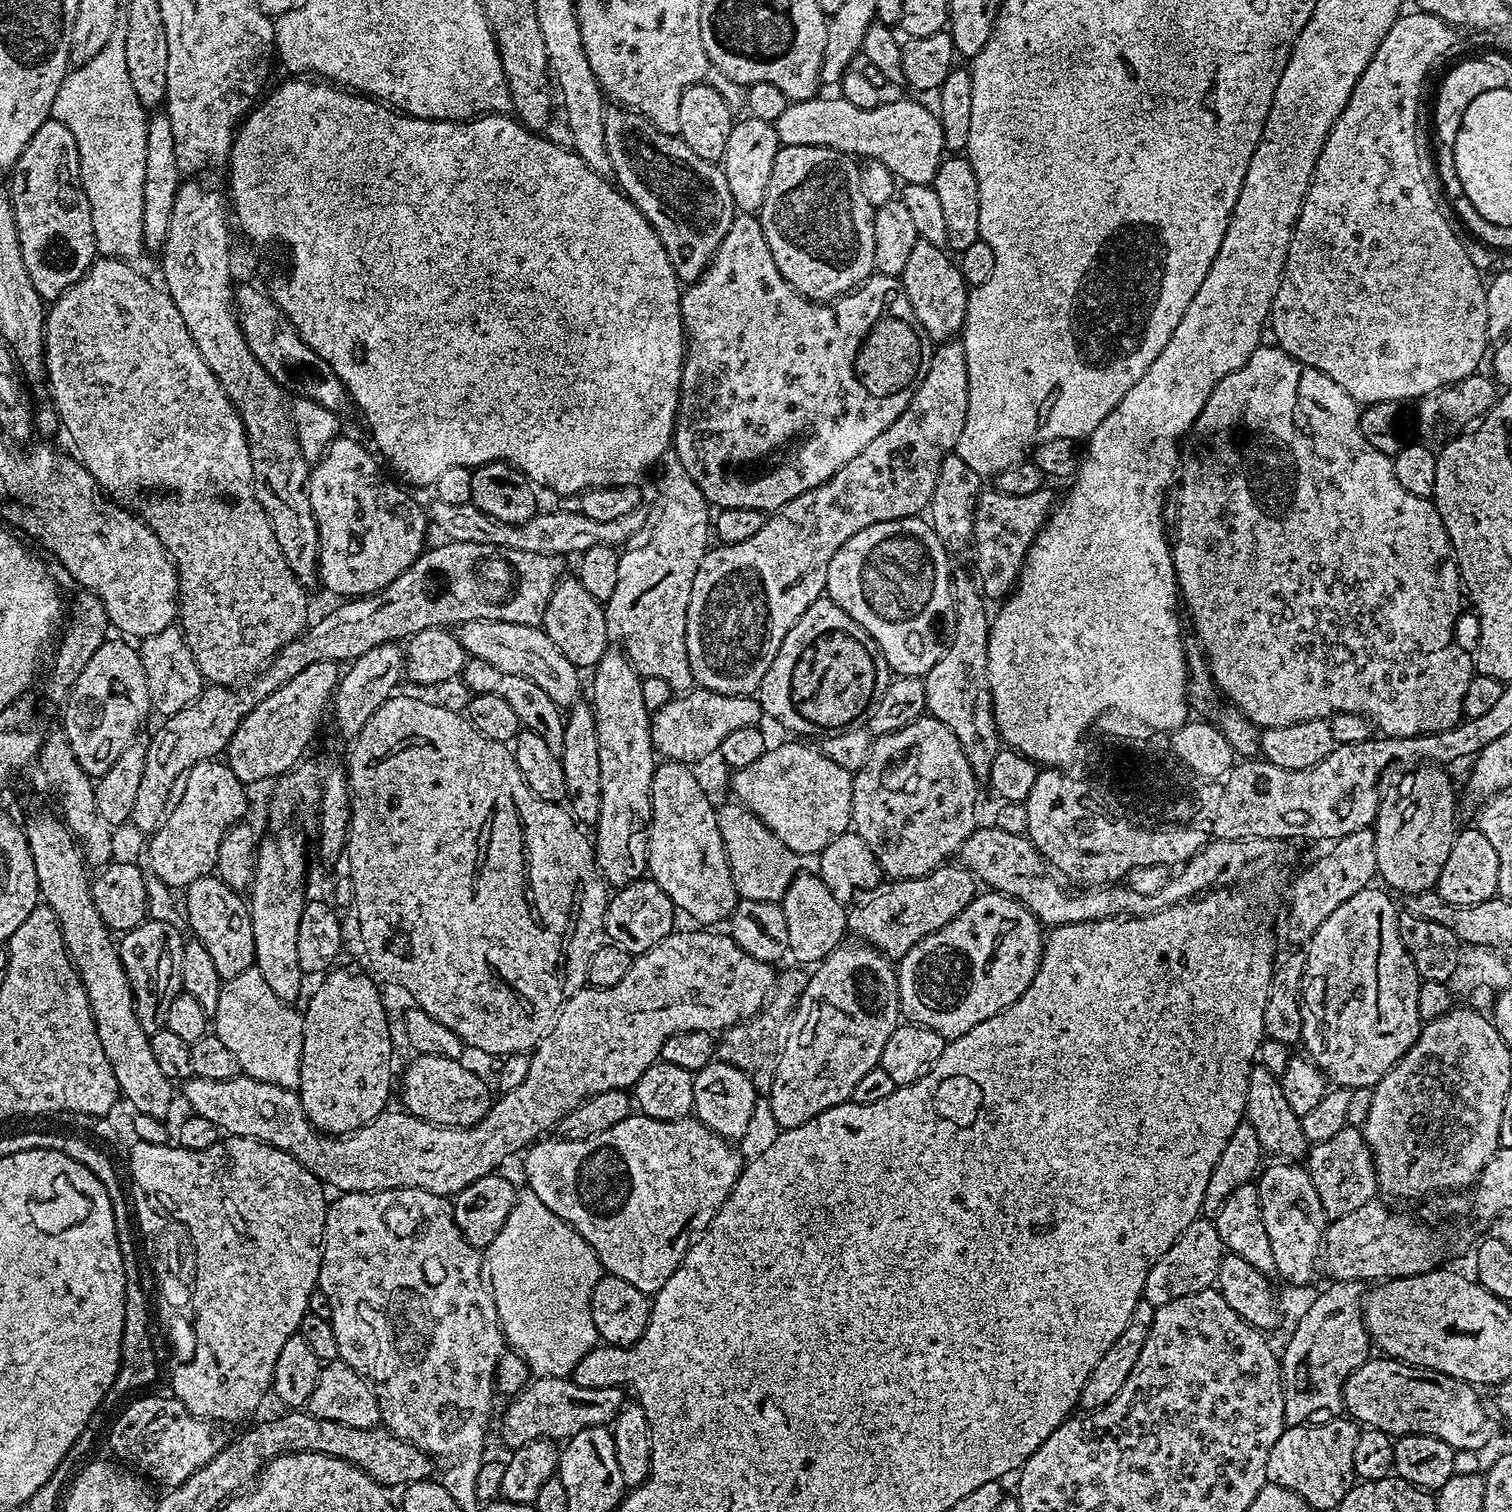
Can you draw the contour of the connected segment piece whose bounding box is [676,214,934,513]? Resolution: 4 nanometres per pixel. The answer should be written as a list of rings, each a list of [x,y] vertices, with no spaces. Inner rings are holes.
[[[752,214],[737,215],[736,221],[732,223],[732,229],[726,234],[722,246],[716,251],[716,259],[709,264],[708,269],[698,280],[683,289],[680,309],[684,319],[686,347],[680,383],[680,410],[676,413],[676,424],[688,424],[688,428],[692,428],[692,424],[696,424],[696,428],[704,424],[704,428],[700,428],[700,436],[704,436],[704,440],[712,440],[712,436],[716,436],[716,440],[712,440],[712,456],[716,456],[716,464],[723,464],[724,472],[728,476],[735,476],[732,484],[724,480],[724,488],[732,488],[732,492],[744,492],[740,500],[748,500],[748,504],[756,504],[754,510],[762,513],[779,510],[806,490],[829,480],[834,473],[842,470],[842,466],[846,466],[846,462],[850,462],[850,458],[858,458],[858,454],[862,454],[862,450],[866,450],[866,446],[870,446],[870,442],[874,442],[874,438],[878,438],[878,434],[882,434],[882,430],[889,428],[902,414],[902,410],[910,406],[910,398],[914,398],[914,394],[920,388],[922,373],[932,361],[934,342],[926,334],[922,322],[918,322],[910,306],[910,298],[906,294],[903,283],[897,277],[873,274],[859,288],[852,289],[848,295],[841,296],[831,303],[807,300],[805,296],[798,294],[788,285],[786,278],[782,278],[774,262],[774,254],[770,254],[770,246],[766,246],[760,221]],[[791,440],[804,441],[781,464],[776,464],[773,468],[758,473],[757,476],[745,476],[741,468],[743,464],[764,460],[775,448],[780,448]]]

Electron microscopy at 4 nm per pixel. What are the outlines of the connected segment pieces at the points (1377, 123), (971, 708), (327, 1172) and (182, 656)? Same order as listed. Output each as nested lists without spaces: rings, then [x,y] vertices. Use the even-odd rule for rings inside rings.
[[[1419,10],[1411,11],[1405,11],[1400,15],[1394,26],[1390,26],[1386,38],[1382,38],[1382,46],[1378,46],[1374,58],[1370,58],[1370,66],[1366,66],[1362,78],[1358,78],[1350,102],[1342,110],[1322,146],[1322,154],[1316,163],[1308,193],[1304,195],[1302,210],[1298,214],[1296,225],[1292,228],[1292,241],[1284,263],[1284,275],[1280,278],[1278,294],[1274,298],[1270,313],[1270,324],[1277,335],[1278,347],[1283,352],[1288,352],[1298,362],[1314,366],[1322,374],[1334,378],[1334,382],[1338,382],[1338,386],[1342,386],[1342,390],[1346,390],[1346,394],[1350,394],[1350,398],[1354,398],[1360,406],[1387,400],[1419,401],[1421,396],[1428,396],[1439,388],[1445,388],[1448,384],[1473,375],[1483,360],[1485,363],[1486,353],[1490,348],[1486,314],[1488,301],[1486,280],[1480,277],[1471,254],[1464,249],[1463,242],[1456,237],[1455,230],[1440,213],[1440,204],[1436,201],[1427,178],[1424,177],[1424,164],[1420,161],[1420,144],[1416,141],[1416,119],[1420,116],[1420,95],[1424,92],[1424,79],[1427,78],[1428,71],[1455,46],[1458,32],[1451,24],[1434,14],[1426,14]]]
[[[953,571],[952,598],[956,606],[956,628],[952,631],[952,643],[946,654],[930,666],[924,678],[926,686],[926,712],[942,722],[958,738],[962,754],[970,762],[977,781],[987,781],[990,765],[1000,753],[1002,741],[992,709],[992,691],[988,685],[988,630],[989,605],[980,591],[979,583],[971,571]]]
[[[696,930],[700,932],[680,931],[673,931],[671,936],[662,938],[662,942],[655,944],[649,952],[639,953],[633,959],[626,978],[622,978],[622,982],[618,982],[618,986],[610,986],[609,988],[585,986],[573,994],[560,1008],[559,1012],[557,1012],[556,1020],[553,1022],[552,1027],[549,1028],[548,1035],[536,1045],[534,1051],[531,1053],[530,1071],[527,1072],[526,1079],[522,1081],[522,1086],[514,1086],[514,1090],[505,1092],[499,1098],[493,1099],[492,1107],[489,1108],[488,1113],[478,1123],[471,1124],[468,1128],[448,1128],[445,1124],[431,1124],[425,1120],[420,1120],[416,1116],[411,1116],[407,1110],[399,1110],[400,1112],[385,1110],[377,1114],[369,1124],[362,1125],[357,1132],[349,1132],[345,1136],[325,1134],[318,1131],[317,1128],[313,1128],[306,1110],[302,1110],[299,1091],[283,1088],[282,1086],[274,1086],[270,1082],[258,1082],[254,1078],[243,1074],[229,1080],[223,1080],[222,1082],[214,1082],[206,1078],[185,1080],[182,1084],[182,1088],[184,1088],[184,1100],[192,1107],[189,1109],[195,1115],[202,1118],[210,1118],[210,1122],[214,1122],[214,1126],[219,1128],[221,1133],[228,1136],[249,1136],[260,1141],[261,1144],[269,1144],[286,1154],[290,1154],[290,1158],[294,1158],[302,1166],[306,1166],[306,1170],[310,1170],[310,1174],[314,1174],[319,1178],[321,1184],[327,1186],[329,1189],[337,1188],[335,1190],[337,1193],[385,1192],[387,1188],[421,1188],[422,1190],[430,1190],[430,1194],[438,1194],[439,1196],[447,1196],[449,1198],[455,1197],[457,1192],[461,1192],[466,1186],[470,1186],[470,1182],[474,1182],[483,1176],[493,1175],[499,1169],[496,1167],[507,1156],[512,1156],[515,1152],[517,1154],[523,1153],[525,1149],[535,1144],[538,1138],[543,1137],[547,1133],[544,1132],[547,1128],[548,1131],[555,1129],[556,1123],[566,1114],[570,1114],[570,1110],[574,1110],[574,1106],[578,1106],[586,1098],[590,1098],[594,1094],[605,1092],[606,1090],[631,1089],[638,1082],[638,1078],[642,1078],[644,1071],[651,1064],[655,1064],[661,1059],[660,1051],[662,1050],[663,1043],[671,1035],[682,1034],[683,1031],[708,1031],[713,1034],[719,1034],[732,1024],[739,1024],[741,1020],[747,1020],[749,1016],[755,1016],[764,1007],[776,982],[777,973],[774,971],[773,965],[754,958],[750,954],[746,954],[746,950],[742,950],[742,946],[738,946],[732,941],[731,935],[724,933],[723,936],[720,930]]]
[[[175,625],[159,631],[156,635],[145,637],[141,644],[138,651],[146,671],[152,709],[162,718],[173,716],[195,701],[204,689],[204,679],[198,670],[197,660],[184,640],[184,633]]]

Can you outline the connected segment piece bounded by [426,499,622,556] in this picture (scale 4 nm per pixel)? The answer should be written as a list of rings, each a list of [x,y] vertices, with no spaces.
[[[433,499],[431,503],[426,508],[429,519],[447,535],[445,537],[449,541],[500,545],[508,549],[526,550],[527,553],[546,553],[548,556],[570,556],[574,552],[582,554],[589,548],[602,544],[615,548],[620,546],[620,520],[600,522],[597,519],[586,518],[579,510],[541,511],[524,524],[512,524],[493,518],[492,515],[478,510],[472,503],[455,506],[438,499]]]

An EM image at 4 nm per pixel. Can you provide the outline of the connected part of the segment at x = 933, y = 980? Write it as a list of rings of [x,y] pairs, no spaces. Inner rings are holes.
[[[991,890],[981,891],[975,898],[970,901],[963,910],[942,930],[922,938],[911,950],[898,961],[898,998],[900,999],[900,1015],[907,1023],[921,1024],[930,1030],[934,1030],[939,1036],[944,1037],[945,1041],[957,1040],[966,1030],[974,1030],[978,1022],[986,1022],[986,1018],[994,1018],[1002,1010],[1006,1010],[1010,1005],[1025,992],[1034,978],[1034,974],[1040,965],[1040,955],[1044,953],[1045,933],[1042,931],[1042,925],[1036,919],[1036,915],[1022,902],[1014,898],[1004,896],[1001,892]],[[982,934],[990,934],[990,940],[994,938],[992,934],[1000,934],[1000,944],[994,950],[994,958],[986,966],[982,966]],[[958,948],[964,954],[970,956],[972,960],[972,988],[956,988],[956,968],[944,966],[944,956],[948,958],[948,952],[942,954],[942,950],[952,950]]]

